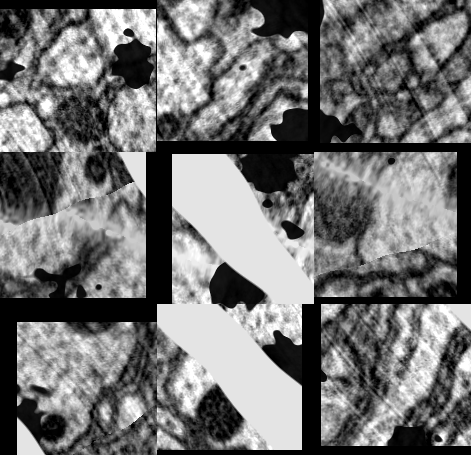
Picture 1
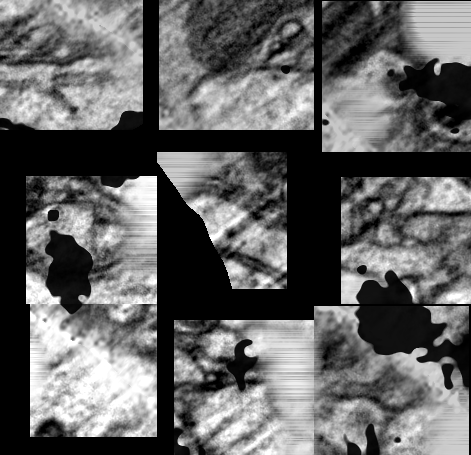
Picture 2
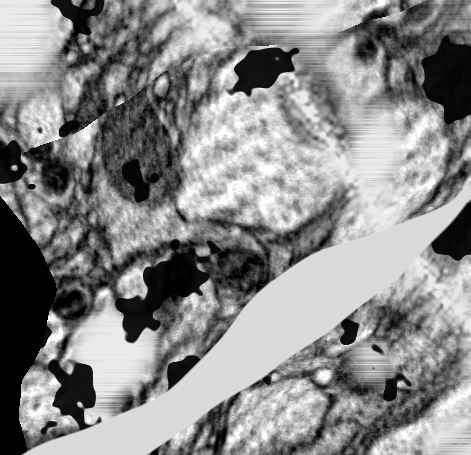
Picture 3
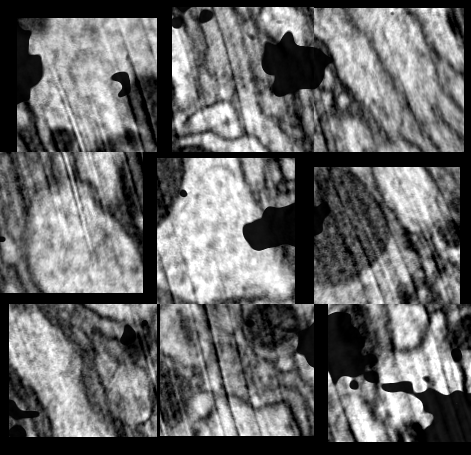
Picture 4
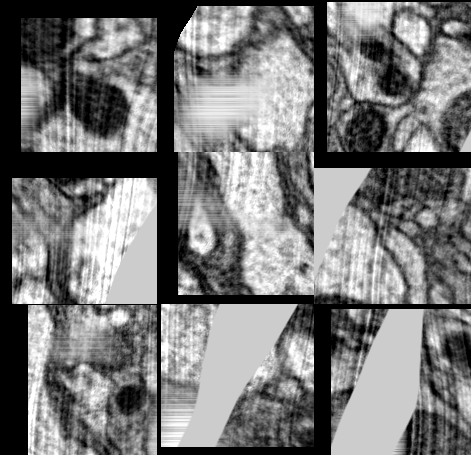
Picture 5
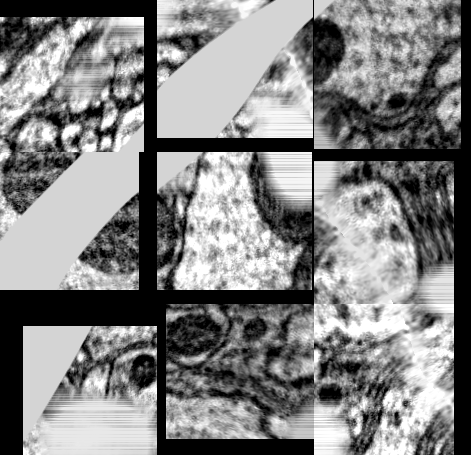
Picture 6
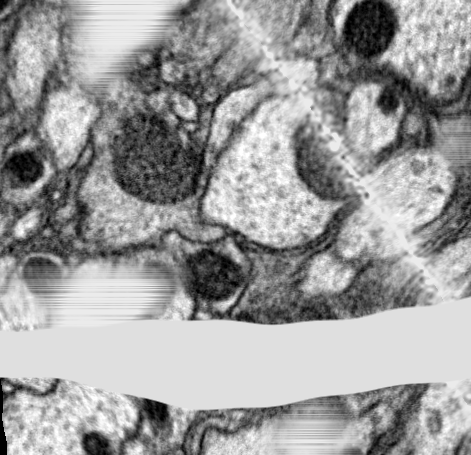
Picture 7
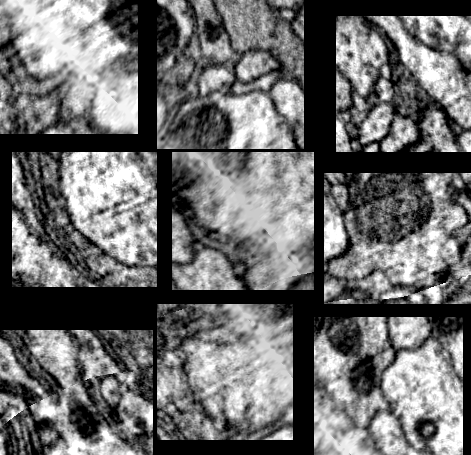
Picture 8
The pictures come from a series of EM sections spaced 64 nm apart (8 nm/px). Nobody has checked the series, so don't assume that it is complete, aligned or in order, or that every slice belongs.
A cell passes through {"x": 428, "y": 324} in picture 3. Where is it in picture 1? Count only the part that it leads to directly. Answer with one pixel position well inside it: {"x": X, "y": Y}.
{"x": 338, "y": 363}

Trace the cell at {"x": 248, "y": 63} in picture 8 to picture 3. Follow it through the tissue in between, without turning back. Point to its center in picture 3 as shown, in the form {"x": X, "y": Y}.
{"x": 164, "y": 25}

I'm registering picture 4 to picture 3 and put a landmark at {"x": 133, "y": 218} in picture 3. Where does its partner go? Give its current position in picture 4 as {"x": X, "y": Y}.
{"x": 364, "y": 285}

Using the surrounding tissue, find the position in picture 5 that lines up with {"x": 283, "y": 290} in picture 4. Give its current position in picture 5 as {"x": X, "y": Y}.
{"x": 422, "y": 133}

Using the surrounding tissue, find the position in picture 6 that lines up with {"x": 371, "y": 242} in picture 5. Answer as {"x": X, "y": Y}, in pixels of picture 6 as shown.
{"x": 201, "y": 192}

